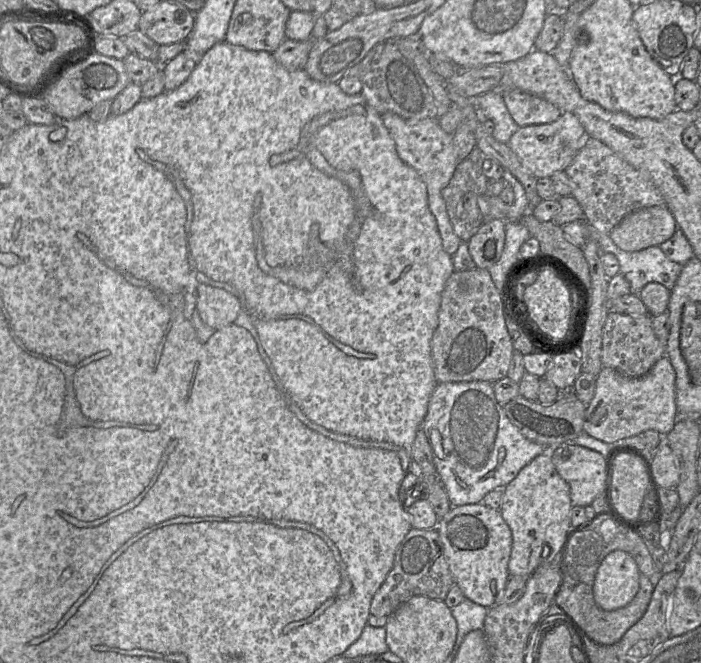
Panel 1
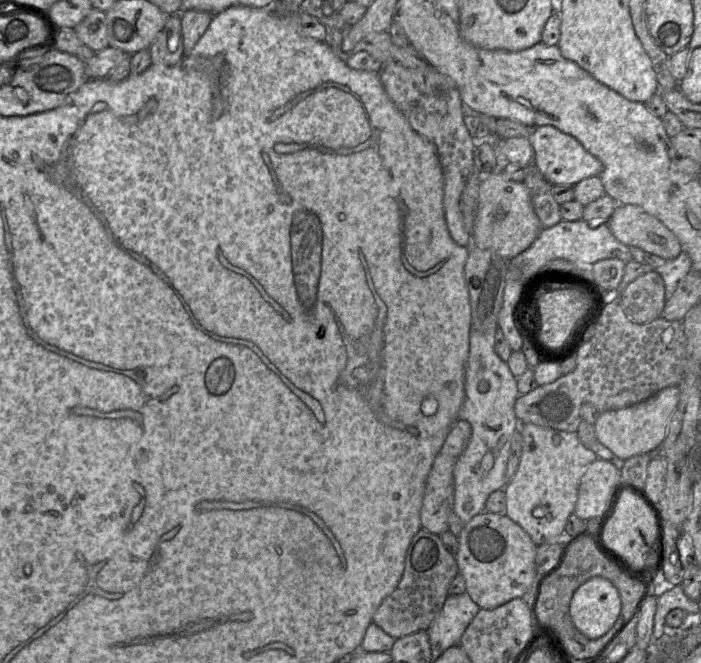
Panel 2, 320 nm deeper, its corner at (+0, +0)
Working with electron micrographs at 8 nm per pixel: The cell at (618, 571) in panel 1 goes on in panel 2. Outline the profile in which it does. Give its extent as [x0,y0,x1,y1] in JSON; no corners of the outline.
[570,576,621,640]

